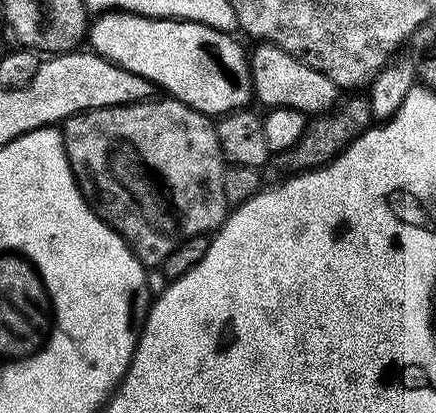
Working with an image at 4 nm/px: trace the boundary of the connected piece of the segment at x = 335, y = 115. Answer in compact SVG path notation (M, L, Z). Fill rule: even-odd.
M362 92L351 94L354 94L351 98L343 97L337 105L327 110L326 113L311 117L307 121L300 140L296 140L296 144L292 144L292 148L287 150L279 150L273 155L273 165L286 166L285 173L290 176L304 174L307 170L313 170L315 166L327 166L359 134L369 130L375 121L369 97Z

